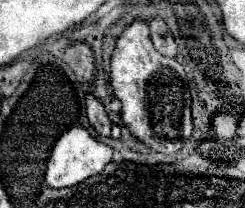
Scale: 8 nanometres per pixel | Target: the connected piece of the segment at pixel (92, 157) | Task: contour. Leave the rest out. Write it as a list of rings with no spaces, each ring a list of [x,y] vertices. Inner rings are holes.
[[[76,125],[70,127],[66,133],[60,135],[60,139],[56,141],[56,147],[52,149],[52,155],[46,163],[46,183],[52,189],[62,189],[62,187],[72,187],[82,183],[84,179],[98,175],[112,159],[112,147],[108,147],[102,141],[96,141],[84,127]]]

